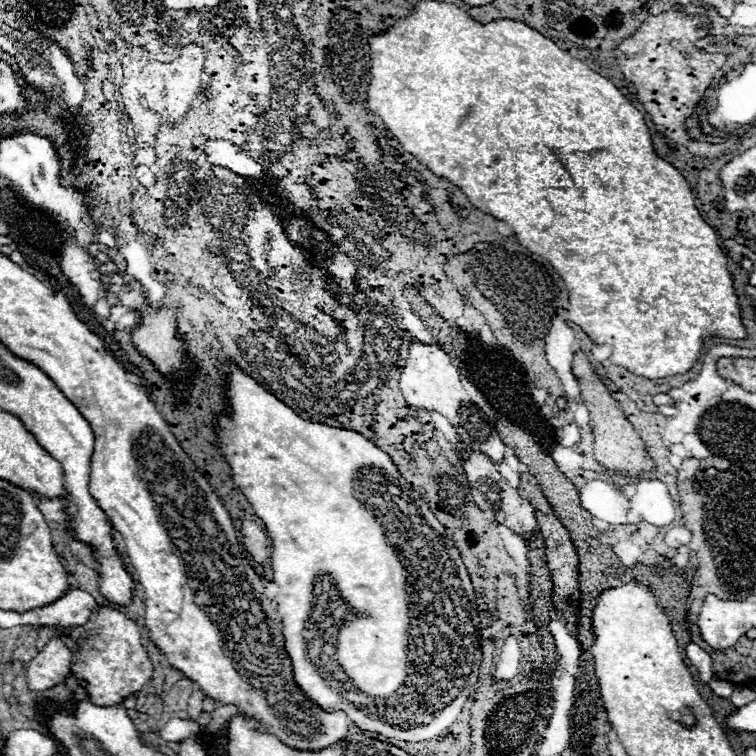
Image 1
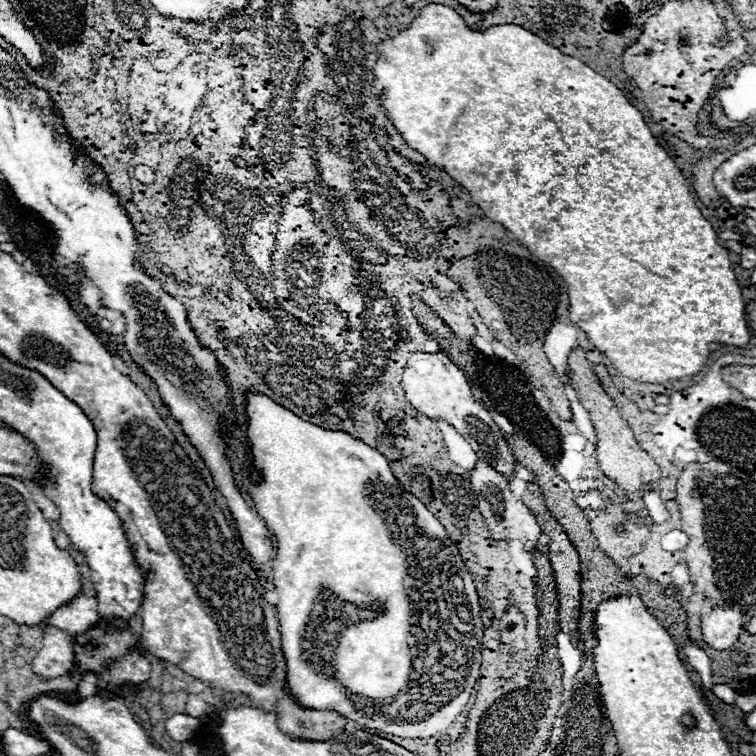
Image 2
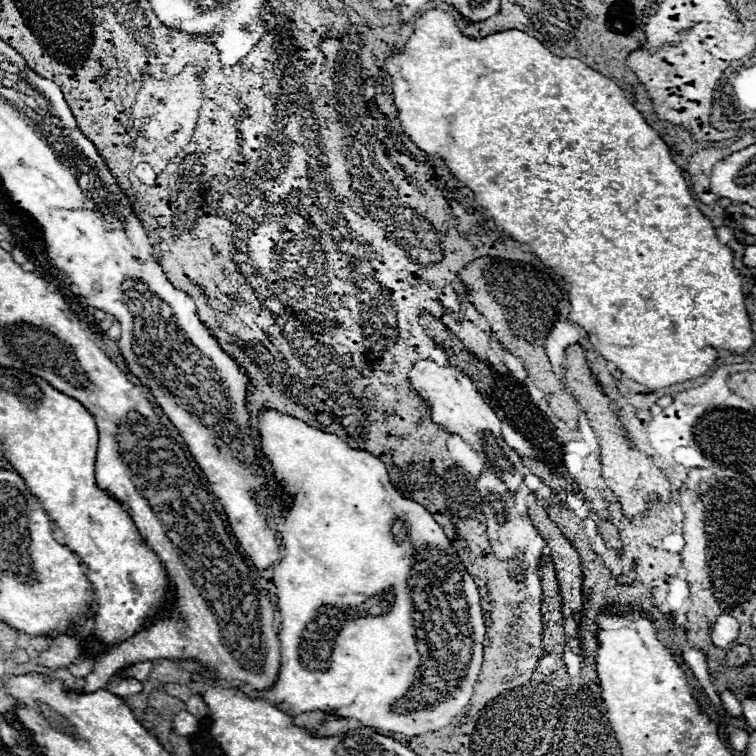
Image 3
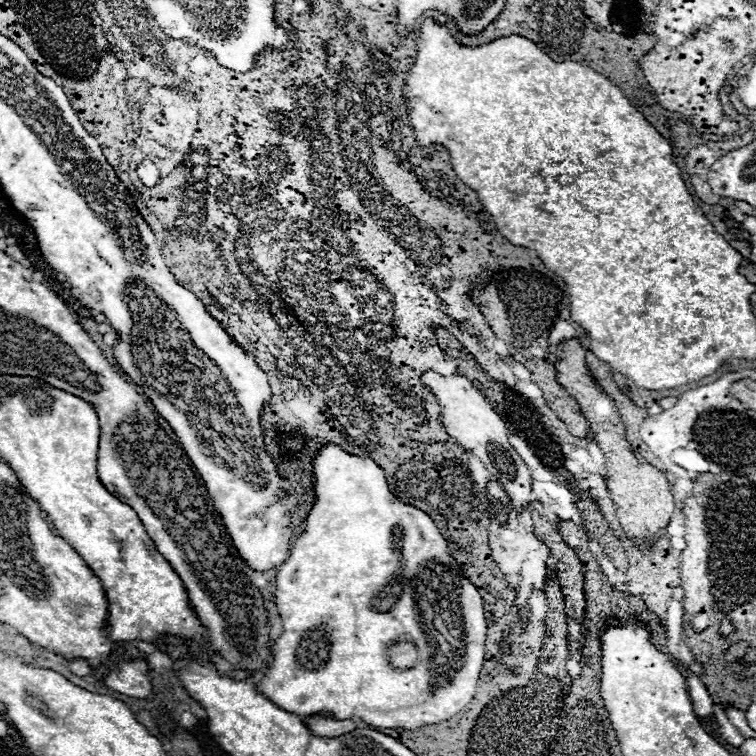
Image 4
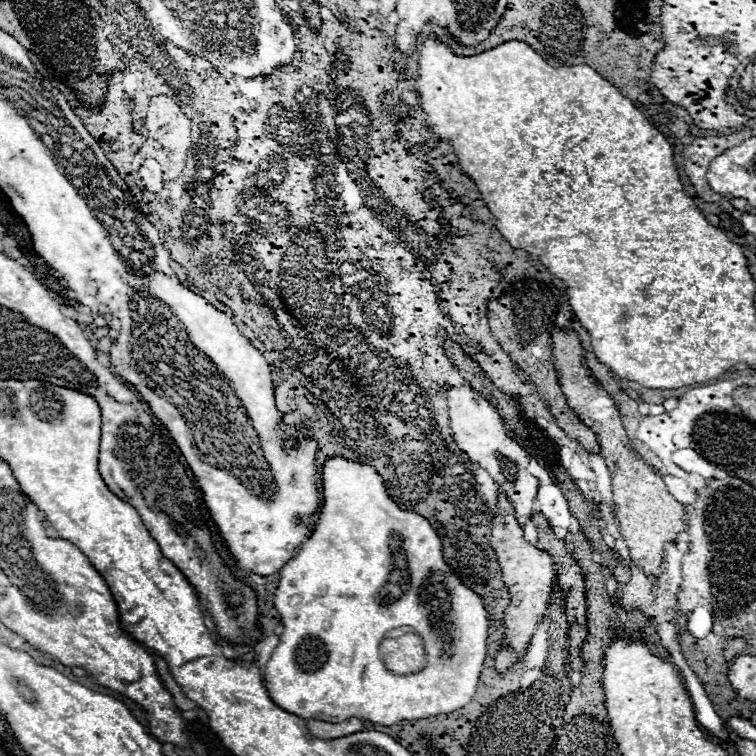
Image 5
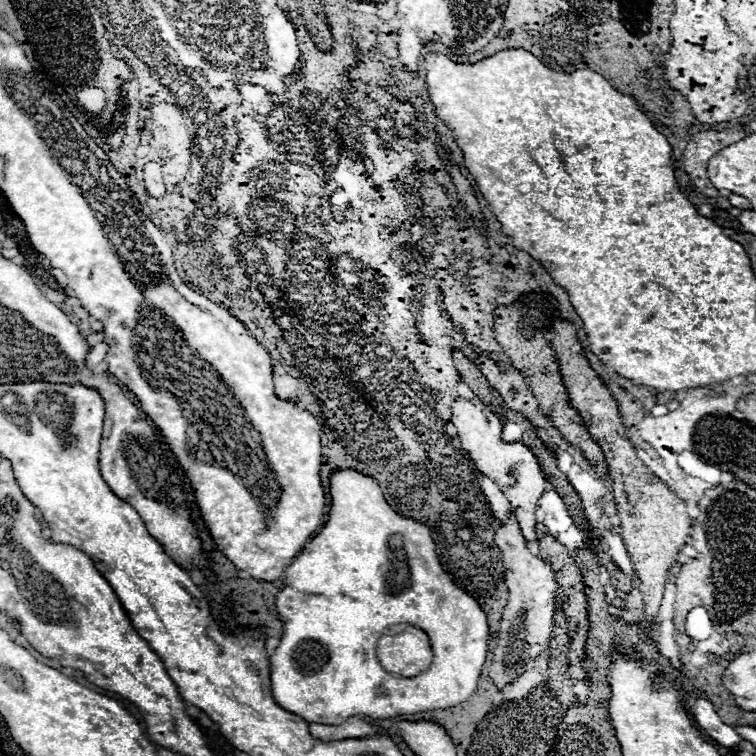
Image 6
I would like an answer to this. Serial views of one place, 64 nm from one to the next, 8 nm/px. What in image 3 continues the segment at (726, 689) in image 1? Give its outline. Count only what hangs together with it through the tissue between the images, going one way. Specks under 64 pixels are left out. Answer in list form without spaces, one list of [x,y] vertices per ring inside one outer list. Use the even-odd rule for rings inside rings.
[[[722,692],[722,694],[720,694],[720,698],[722,698],[722,702],[724,702],[726,712],[728,712],[732,718],[742,716],[742,706],[740,706],[740,702],[738,702],[730,692]]]

